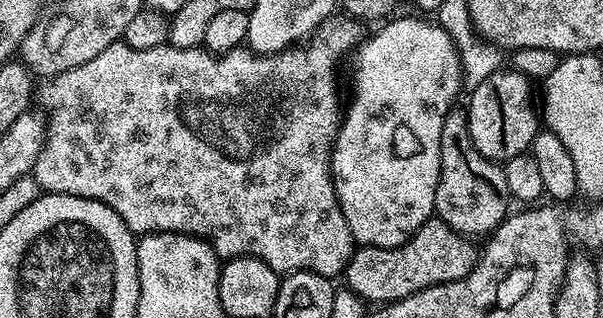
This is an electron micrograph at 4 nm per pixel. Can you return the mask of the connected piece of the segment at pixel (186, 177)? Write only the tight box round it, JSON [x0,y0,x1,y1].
[31,16,363,280]

